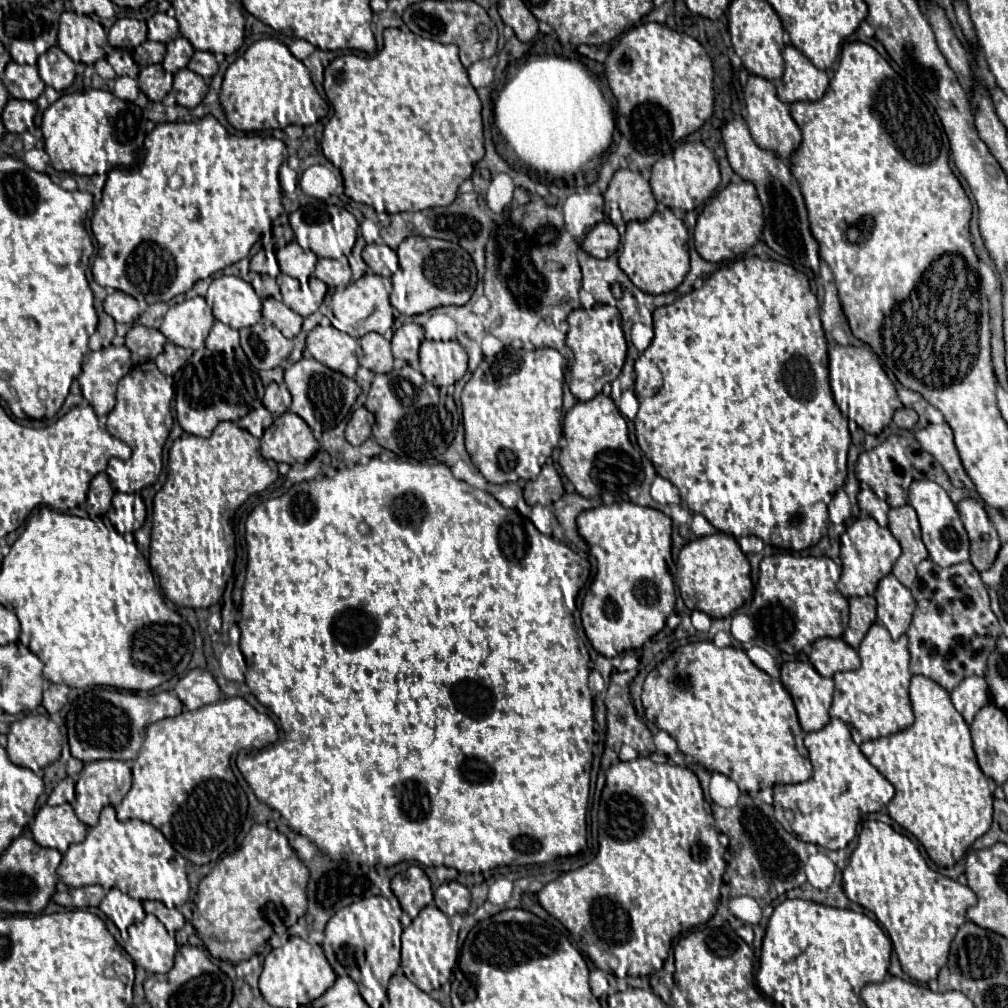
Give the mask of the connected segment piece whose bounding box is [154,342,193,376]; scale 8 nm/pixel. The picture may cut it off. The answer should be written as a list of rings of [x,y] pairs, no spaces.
[[[168,342],[164,346],[164,352],[160,356],[156,356],[154,362],[156,362],[156,366],[158,366],[158,370],[162,374],[173,376],[174,372],[178,372],[184,367],[192,353],[191,349],[180,348],[179,346],[174,346],[172,342]]]

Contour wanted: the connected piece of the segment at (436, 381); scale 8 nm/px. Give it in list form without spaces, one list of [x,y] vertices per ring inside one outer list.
[[[424,340],[420,346],[420,372],[434,386],[450,386],[466,374],[468,354],[458,342]]]

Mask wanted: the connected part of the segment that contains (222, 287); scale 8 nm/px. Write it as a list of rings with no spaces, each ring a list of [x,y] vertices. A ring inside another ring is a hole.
[[[236,276],[214,278],[205,295],[207,304],[214,312],[214,318],[226,326],[240,330],[254,326],[262,320],[262,302],[254,288]]]

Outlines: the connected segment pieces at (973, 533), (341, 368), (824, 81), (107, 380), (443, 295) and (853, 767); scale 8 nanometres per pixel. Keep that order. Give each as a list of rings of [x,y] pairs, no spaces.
[[[962,500],[958,514],[970,536],[970,562],[978,572],[984,572],[994,564],[1000,552],[1002,542],[998,540],[998,532],[990,524],[984,508],[974,500]]]
[[[316,326],[306,339],[305,357],[316,358],[324,366],[354,378],[358,370],[358,340],[334,326]]]
[[[792,44],[782,50],[782,58],[786,64],[784,76],[778,82],[774,82],[778,98],[784,104],[802,102],[802,100],[810,100],[810,102],[820,100],[830,82],[828,74],[818,70]]]
[[[108,346],[90,352],[82,366],[80,388],[98,416],[106,416],[116,404],[116,386],[132,370],[130,350],[126,346]]]
[[[412,236],[406,238],[398,250],[400,274],[392,276],[392,306],[404,316],[416,316],[440,306],[462,306],[476,290],[476,266],[466,250],[454,242]]]
[[[832,718],[822,730],[808,732],[804,738],[804,746],[808,748],[814,774],[810,780],[800,784],[774,786],[774,816],[782,824],[782,828],[792,832],[798,840],[806,844],[818,844],[826,850],[842,850],[856,836],[860,816],[880,812],[894,798],[894,786],[866,760],[860,748],[852,742],[850,728],[842,720]]]

